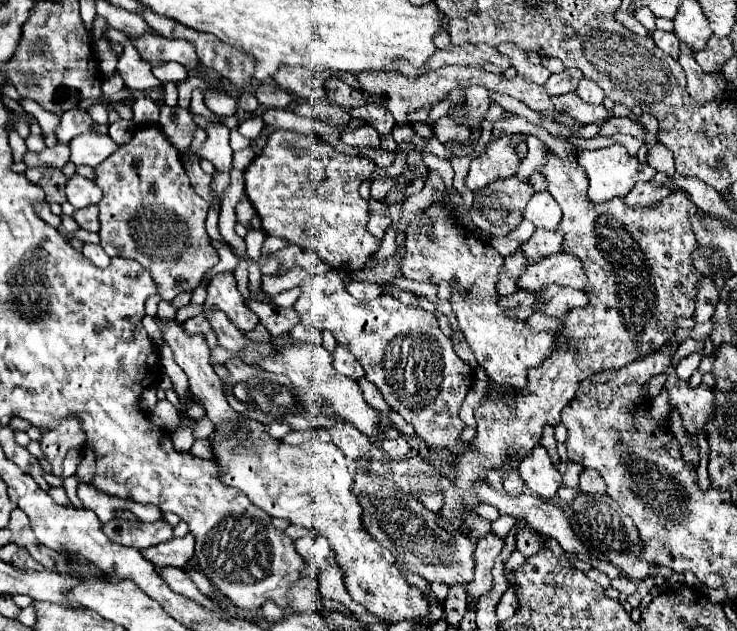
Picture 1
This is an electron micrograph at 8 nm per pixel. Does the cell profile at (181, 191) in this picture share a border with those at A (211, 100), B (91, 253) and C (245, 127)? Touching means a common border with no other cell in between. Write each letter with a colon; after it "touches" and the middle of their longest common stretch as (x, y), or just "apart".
A: apart
B: touches (104, 251)
C: apart

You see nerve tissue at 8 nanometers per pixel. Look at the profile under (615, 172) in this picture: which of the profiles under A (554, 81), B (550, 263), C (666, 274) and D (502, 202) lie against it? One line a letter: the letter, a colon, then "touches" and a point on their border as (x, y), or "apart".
A: apart
B: apart
C: touches (587, 187)
D: apart

